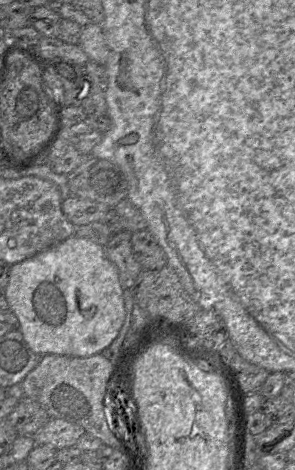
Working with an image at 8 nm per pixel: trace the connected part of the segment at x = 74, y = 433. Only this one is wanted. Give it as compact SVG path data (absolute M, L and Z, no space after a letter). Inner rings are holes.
M61 418L49 421L33 436L36 445L48 445L55 449L75 446L85 433L83 427Z

